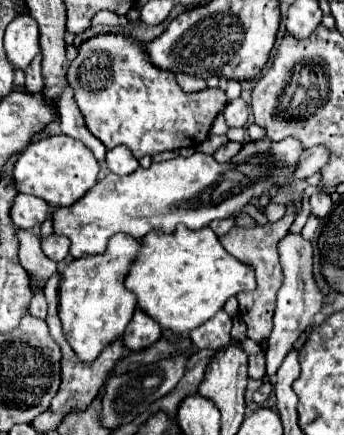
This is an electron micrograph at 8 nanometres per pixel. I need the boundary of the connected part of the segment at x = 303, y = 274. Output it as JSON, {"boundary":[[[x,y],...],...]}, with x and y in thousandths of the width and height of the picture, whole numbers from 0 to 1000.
{"boundary":[[[837,538],[808,561],[814,607],[826,621],[826,653],[808,671],[802,690],[802,722],[797,722],[797,759],[779,777],[773,795],[773,841],[779,841],[779,869],[797,874],[802,851],[814,846],[826,818],[849,805],[855,786],[866,782],[878,759],[895,759],[913,745],[913,722],[936,708],[936,671],[913,644],[913,570],[895,552],[884,552],[872,538]]]}

